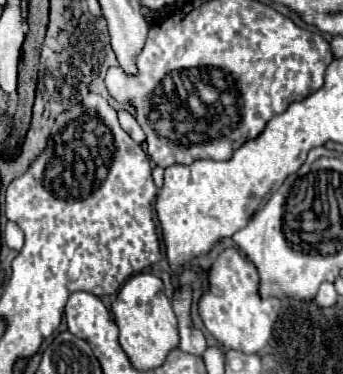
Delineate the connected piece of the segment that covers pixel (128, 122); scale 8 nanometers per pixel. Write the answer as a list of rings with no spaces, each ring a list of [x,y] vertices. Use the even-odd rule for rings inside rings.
[[[120,110],[120,112],[118,112],[118,118],[120,118],[120,126],[122,126],[130,136],[132,136],[132,140],[138,142],[138,144],[144,144],[146,136],[144,136],[142,128],[138,126],[136,118],[134,118],[130,112],[126,112],[126,110]]]

